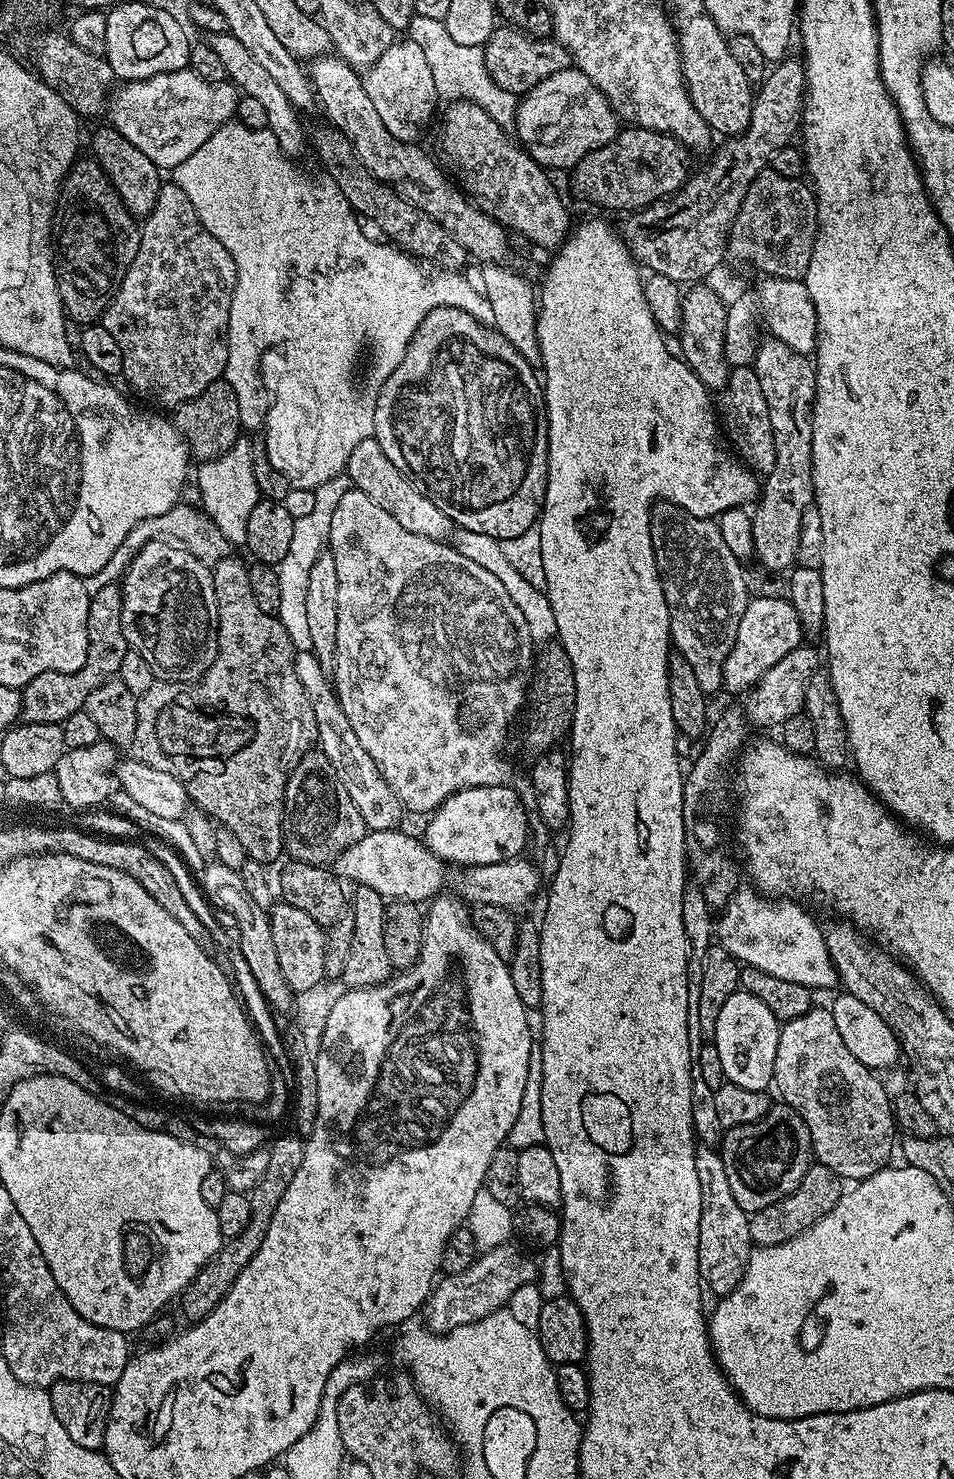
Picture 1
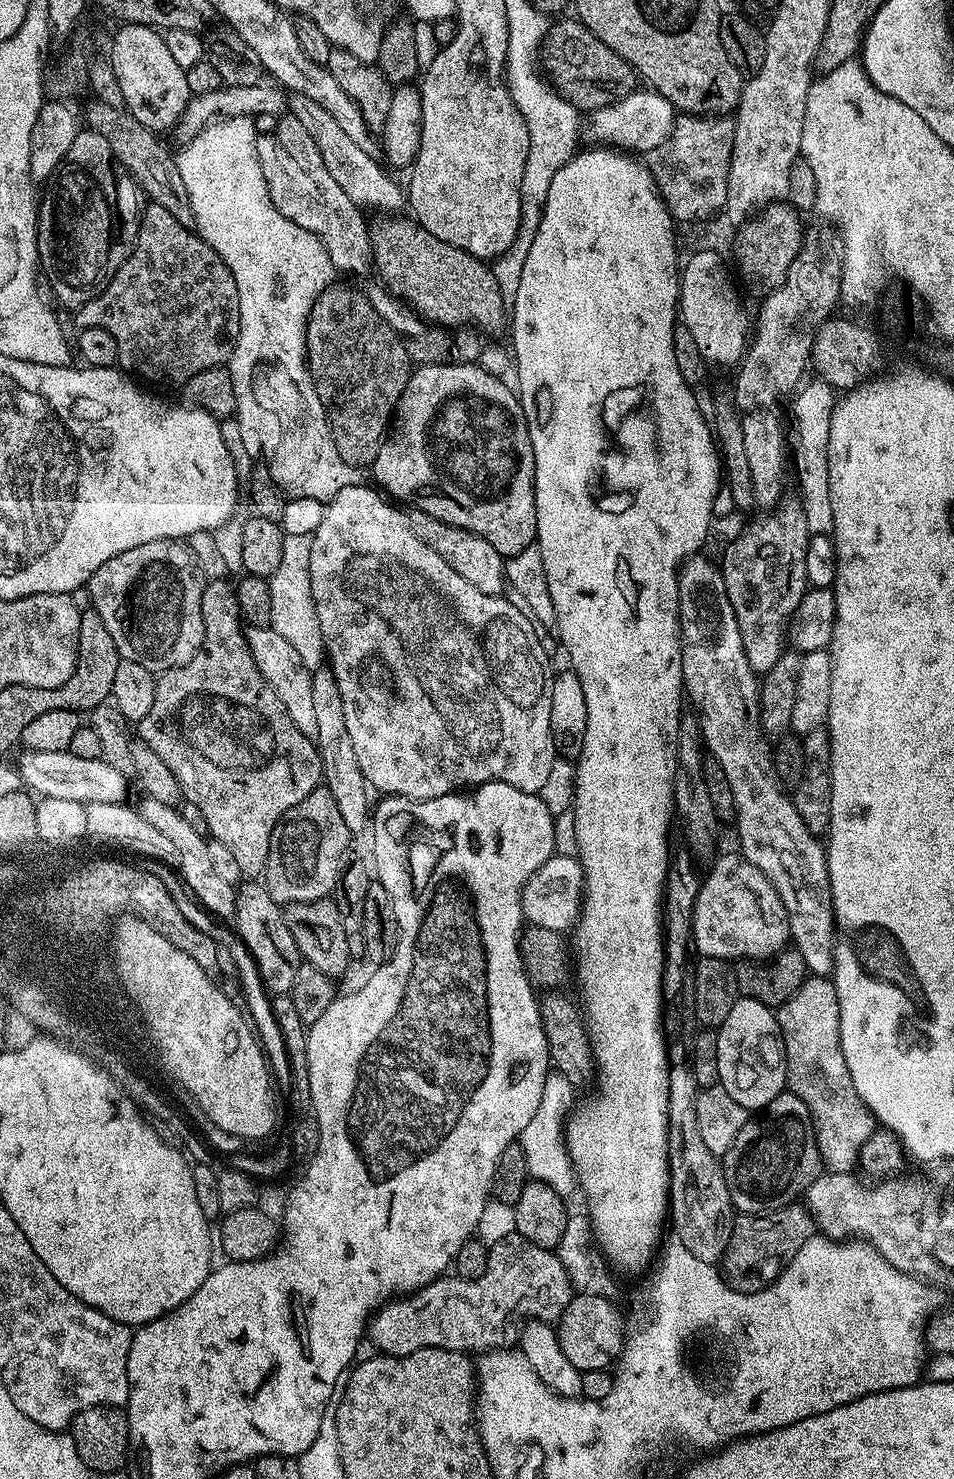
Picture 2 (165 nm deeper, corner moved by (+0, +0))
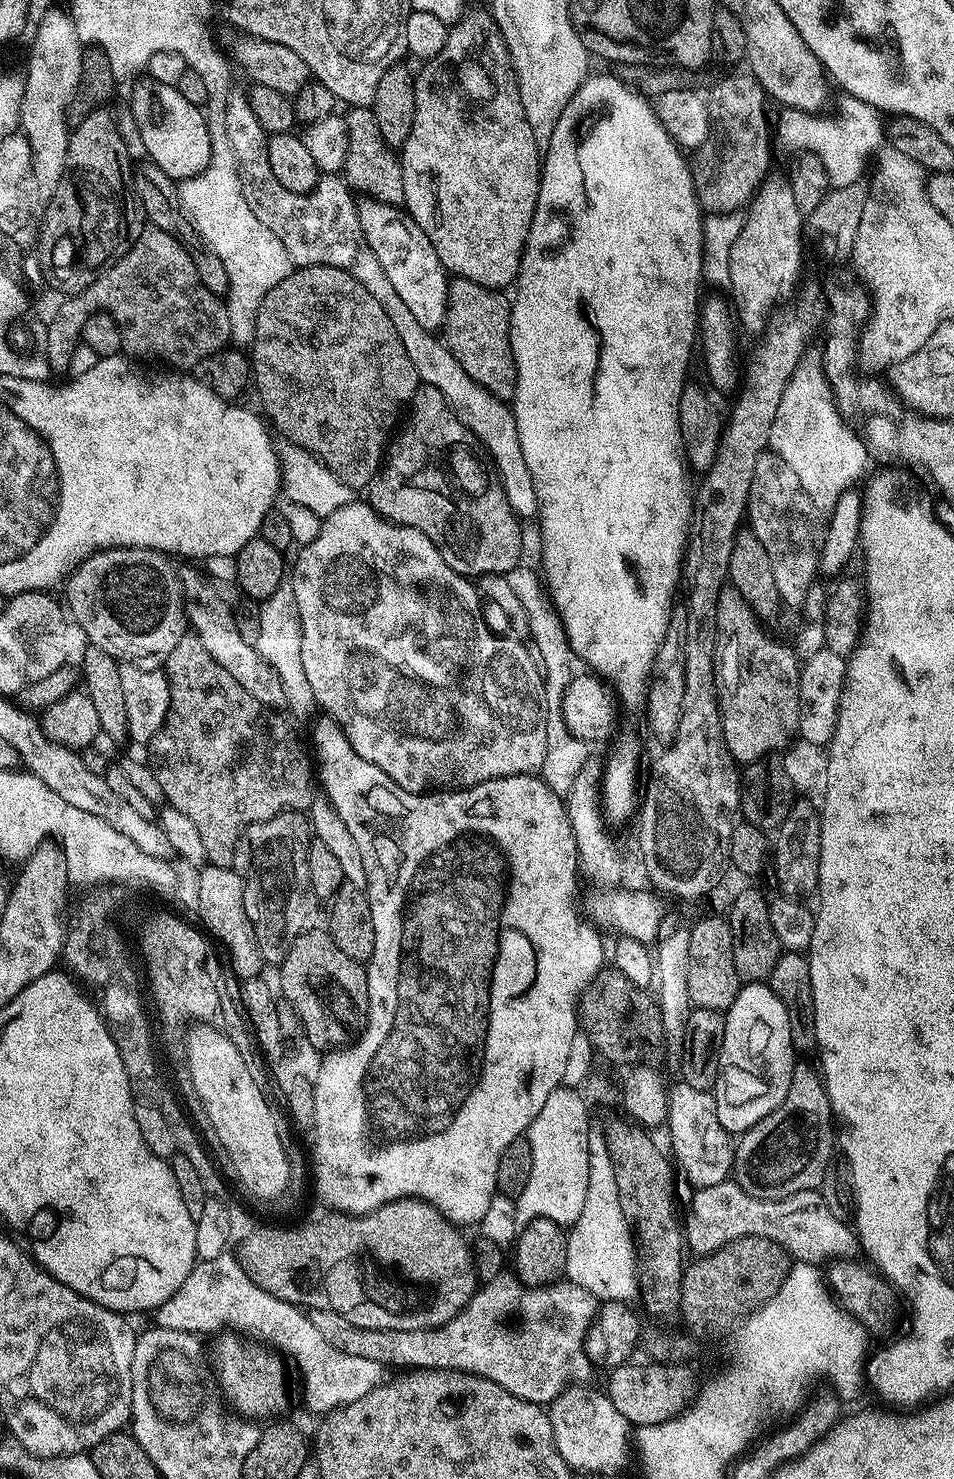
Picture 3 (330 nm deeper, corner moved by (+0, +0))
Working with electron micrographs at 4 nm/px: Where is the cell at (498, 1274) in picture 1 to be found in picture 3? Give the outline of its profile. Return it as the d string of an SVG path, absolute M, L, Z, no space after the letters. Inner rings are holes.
M505 1270L498 1274L498 1278L481 1283L468 1305L457 1316L437 1328L374 1330L351 1324L344 1315L332 1310L313 1309L310 1315L314 1326L318 1327L322 1336L332 1346L348 1354L358 1355L358 1358L370 1358L370 1362L385 1366L393 1364L396 1370L450 1368L474 1373L476 1376L498 1382L500 1386L510 1390L510 1394L526 1402L548 1406L573 1383L572 1375L579 1370L580 1363L585 1363L584 1339L597 1311L596 1295L567 1278L561 1278L554 1284L544 1284L541 1288L532 1288L519 1276Z

